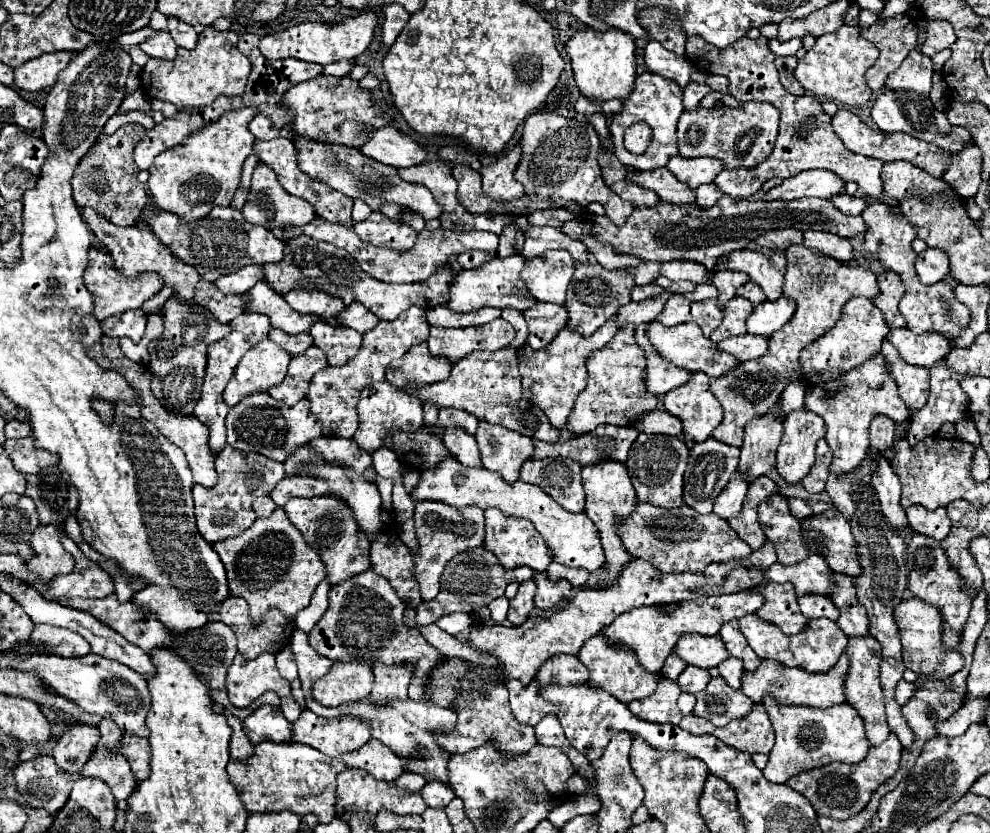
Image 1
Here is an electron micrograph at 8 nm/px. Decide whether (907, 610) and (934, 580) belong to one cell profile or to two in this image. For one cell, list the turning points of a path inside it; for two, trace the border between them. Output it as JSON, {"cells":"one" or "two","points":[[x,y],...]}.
{"cells":"two","points":[[914,597],[921,599],[924,603],[928,603],[928,605],[932,605],[932,607],[938,608],[942,616],[941,644],[945,651],[957,649]]}

